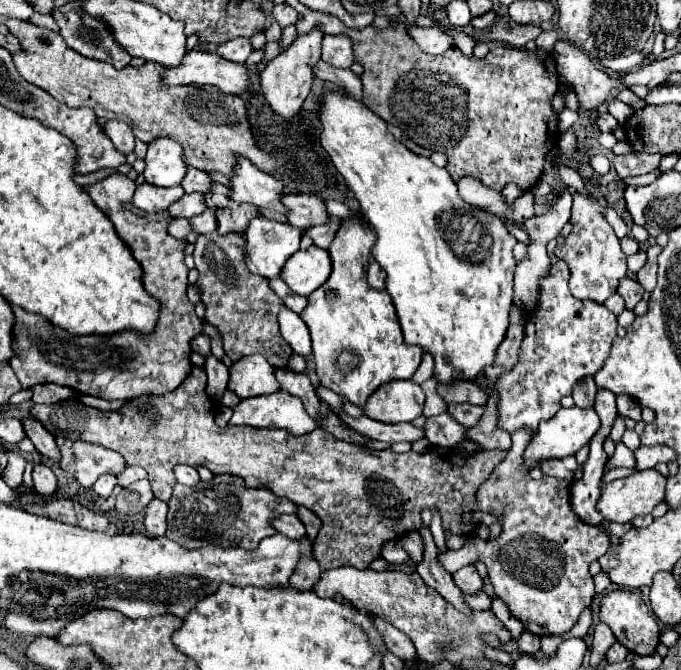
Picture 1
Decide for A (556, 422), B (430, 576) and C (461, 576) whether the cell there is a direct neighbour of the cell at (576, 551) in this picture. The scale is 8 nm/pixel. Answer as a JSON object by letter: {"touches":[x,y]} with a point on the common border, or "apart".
{"A":{"touches":[522,454]},"B":{"touches":[442,565]},"C":{"touches":[462,567]}}

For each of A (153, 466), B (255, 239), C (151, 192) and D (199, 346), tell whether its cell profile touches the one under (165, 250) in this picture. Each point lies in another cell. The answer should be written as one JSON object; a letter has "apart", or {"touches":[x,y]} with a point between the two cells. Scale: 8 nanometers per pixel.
{"A":{"touches":[164,393]},"B":"apart","C":{"touches":[157,211]},"D":{"touches":[192,339]}}

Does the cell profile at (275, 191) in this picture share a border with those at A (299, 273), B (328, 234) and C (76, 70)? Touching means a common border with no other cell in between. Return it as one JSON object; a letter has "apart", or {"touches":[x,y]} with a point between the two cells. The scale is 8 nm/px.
{"A":"apart","B":"apart","C":{"touches":[253,163]}}

